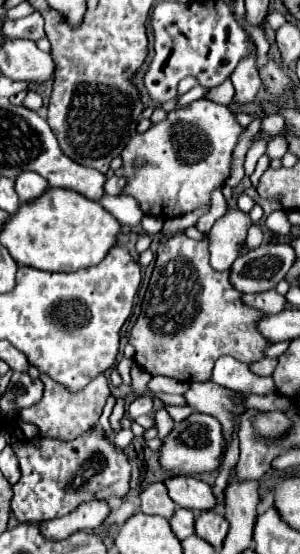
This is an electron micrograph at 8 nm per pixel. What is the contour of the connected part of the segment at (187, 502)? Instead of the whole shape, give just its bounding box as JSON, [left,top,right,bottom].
[164,475,216,511]

